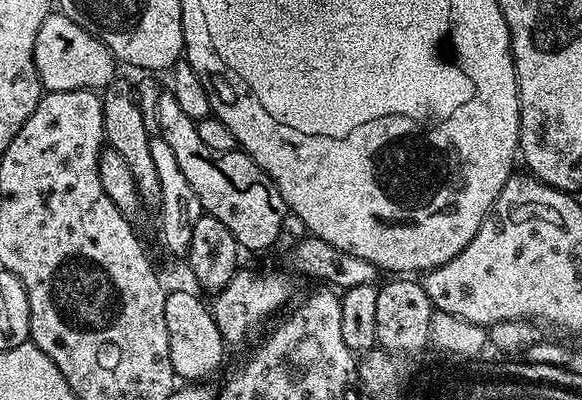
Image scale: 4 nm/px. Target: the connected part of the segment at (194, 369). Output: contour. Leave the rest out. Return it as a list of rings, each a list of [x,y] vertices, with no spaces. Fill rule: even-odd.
[[[168,291],[165,298],[165,330],[169,334],[169,358],[173,362],[173,370],[176,377],[183,382],[203,382],[206,376],[211,376],[223,364],[223,348],[225,341],[221,330],[215,321],[215,315],[211,313],[206,303],[202,304],[191,292]]]

